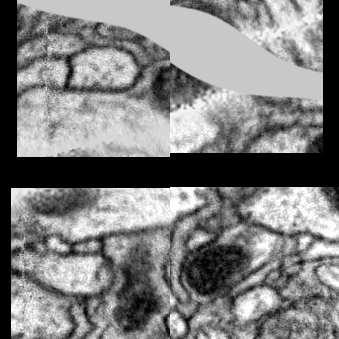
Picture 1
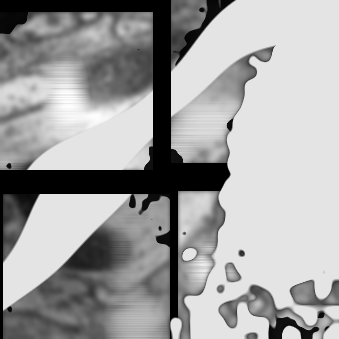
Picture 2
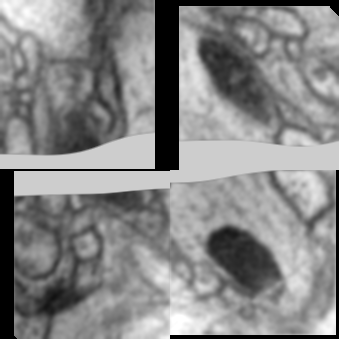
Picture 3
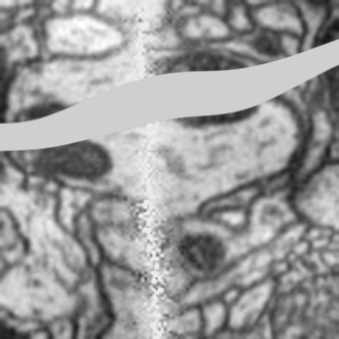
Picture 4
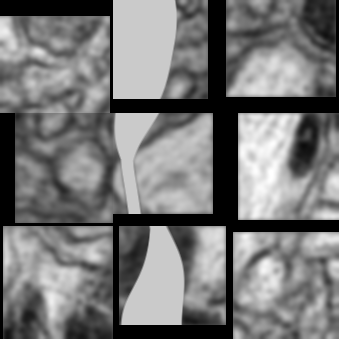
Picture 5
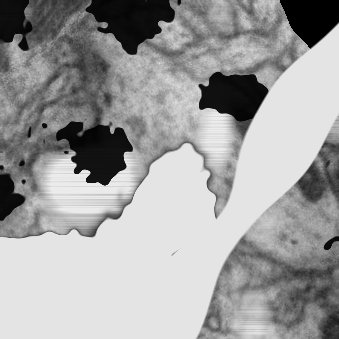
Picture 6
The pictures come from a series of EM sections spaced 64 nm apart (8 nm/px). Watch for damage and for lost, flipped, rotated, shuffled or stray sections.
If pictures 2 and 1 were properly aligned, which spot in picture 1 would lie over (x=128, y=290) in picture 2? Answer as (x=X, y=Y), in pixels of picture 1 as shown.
(x=81, y=241)

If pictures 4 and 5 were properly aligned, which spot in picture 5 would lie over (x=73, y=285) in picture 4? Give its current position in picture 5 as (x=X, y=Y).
(x=9, y=231)

